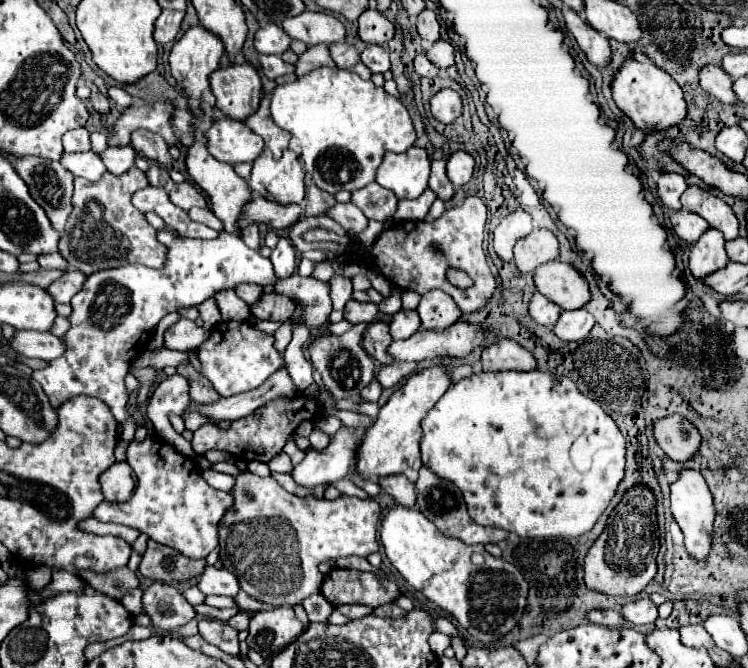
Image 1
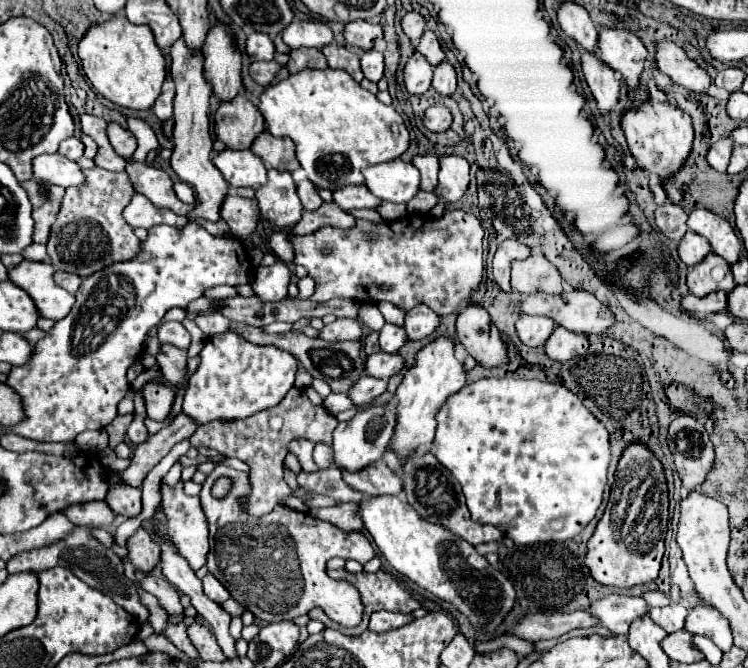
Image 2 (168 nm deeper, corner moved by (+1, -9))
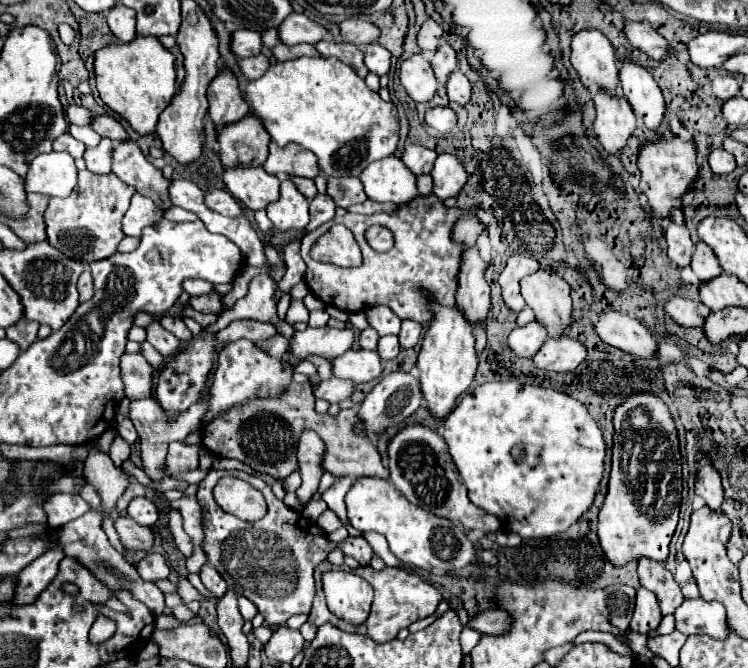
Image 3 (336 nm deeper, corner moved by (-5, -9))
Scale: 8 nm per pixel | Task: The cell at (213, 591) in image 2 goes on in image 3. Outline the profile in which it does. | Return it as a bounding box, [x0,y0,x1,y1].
[199,563,227,597]

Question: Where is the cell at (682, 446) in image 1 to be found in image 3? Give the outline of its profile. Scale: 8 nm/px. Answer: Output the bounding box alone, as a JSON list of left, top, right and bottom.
[695,457,725,511]

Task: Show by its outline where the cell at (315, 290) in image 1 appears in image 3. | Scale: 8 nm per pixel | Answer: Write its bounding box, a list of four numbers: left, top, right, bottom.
[301,193,463,323]

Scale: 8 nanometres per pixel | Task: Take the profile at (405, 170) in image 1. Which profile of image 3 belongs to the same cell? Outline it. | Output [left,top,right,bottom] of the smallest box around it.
[359,157,417,203]

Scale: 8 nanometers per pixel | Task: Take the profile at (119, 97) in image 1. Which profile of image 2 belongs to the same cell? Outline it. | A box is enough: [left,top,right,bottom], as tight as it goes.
[125,117,157,163]

